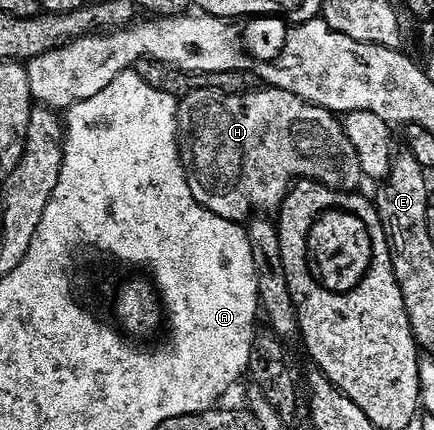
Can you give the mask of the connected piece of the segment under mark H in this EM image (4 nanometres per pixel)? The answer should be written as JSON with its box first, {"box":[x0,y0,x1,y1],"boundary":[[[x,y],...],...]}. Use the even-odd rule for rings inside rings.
{"box":[178,87,364,223],"boundary":[[[199,87],[191,88],[189,92],[190,91],[191,93],[188,94],[186,98],[183,96],[178,102],[178,148],[182,155],[182,166],[186,172],[188,187],[192,187],[192,195],[194,198],[208,211],[220,215],[220,219],[228,219],[229,221],[237,221],[239,223],[245,222],[252,213],[250,212],[250,205],[252,208],[258,209],[254,211],[268,211],[264,209],[277,211],[281,209],[282,200],[284,200],[286,194],[290,192],[291,185],[303,179],[318,181],[322,185],[327,185],[333,189],[343,191],[357,190],[359,188],[358,184],[363,184],[364,178],[362,168],[360,167],[360,159],[348,139],[345,124],[343,124],[335,114],[320,108],[319,105],[308,103],[294,94],[289,94],[288,91],[269,87],[262,87],[257,91],[249,91],[242,94],[224,94],[218,90],[204,90]]]}

